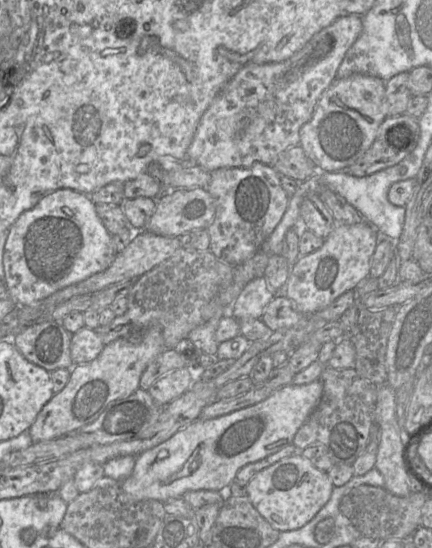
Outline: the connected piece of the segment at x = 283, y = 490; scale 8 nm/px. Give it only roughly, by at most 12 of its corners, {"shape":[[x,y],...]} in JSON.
{"shape":[[298,452],[246,487],[274,529],[299,529],[329,501],[327,472]]}

